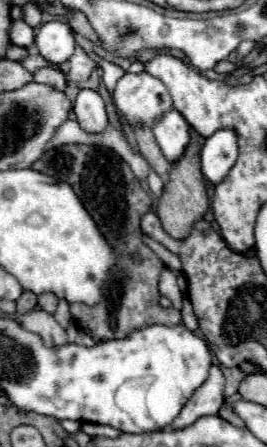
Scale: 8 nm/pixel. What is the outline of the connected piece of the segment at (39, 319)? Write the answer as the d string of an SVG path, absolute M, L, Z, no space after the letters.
M33 310L29 314L23 314L21 316L21 326L29 332L39 334L47 348L63 346L63 344L69 342L65 330L55 322L55 318L51 314L47 314L43 310Z

